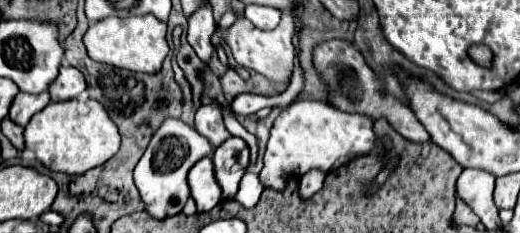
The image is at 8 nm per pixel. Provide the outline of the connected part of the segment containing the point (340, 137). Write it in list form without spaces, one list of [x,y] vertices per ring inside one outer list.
[[[298,101],[284,109],[272,125],[260,181],[264,187],[280,189],[286,187],[286,181],[292,175],[300,177],[304,175],[304,171],[310,171],[312,167],[322,167],[322,171],[334,171],[354,161],[356,157],[366,155],[372,147],[372,119],[364,115],[348,115],[336,111],[334,107],[328,107],[322,101]]]

